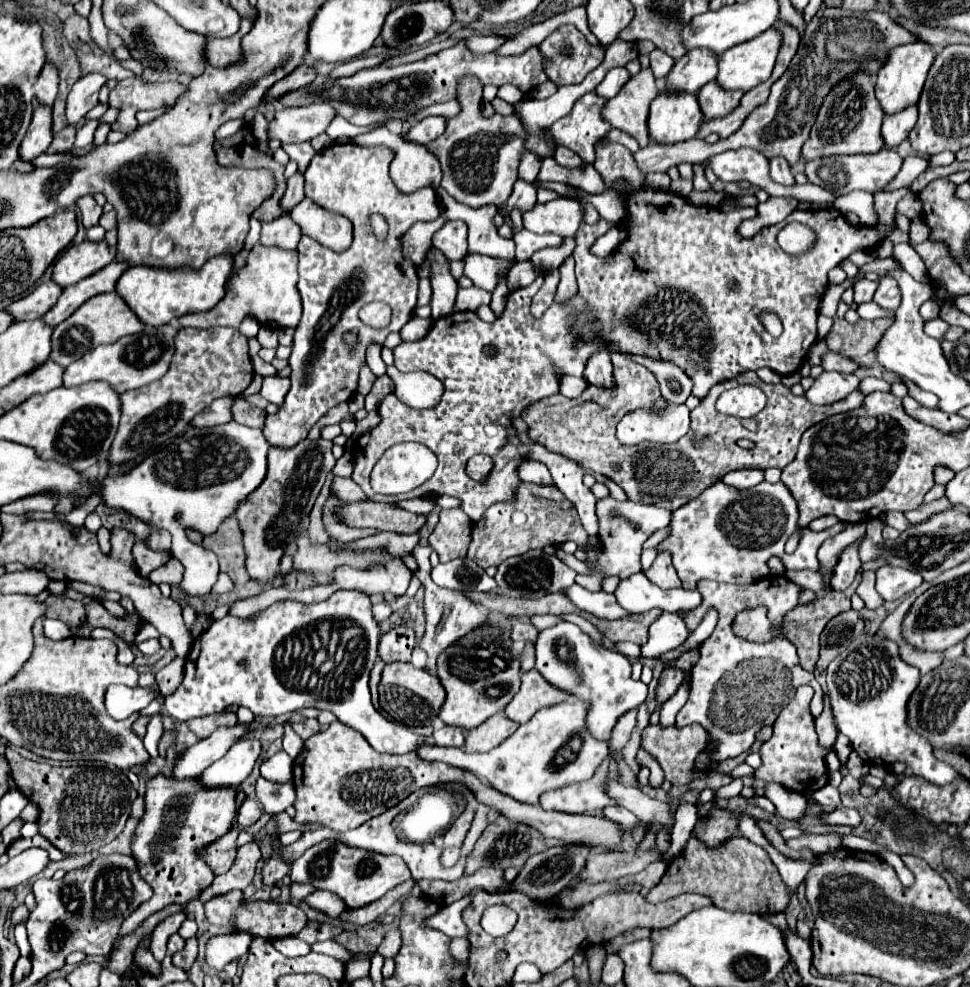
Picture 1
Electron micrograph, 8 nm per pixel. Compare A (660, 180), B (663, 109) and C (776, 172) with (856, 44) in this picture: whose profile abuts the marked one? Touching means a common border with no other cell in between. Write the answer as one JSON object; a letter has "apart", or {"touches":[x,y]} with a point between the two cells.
{"A":{"touches":[655,172]},"B":{"touches":[674,143]},"C":{"touches":[783,157]}}

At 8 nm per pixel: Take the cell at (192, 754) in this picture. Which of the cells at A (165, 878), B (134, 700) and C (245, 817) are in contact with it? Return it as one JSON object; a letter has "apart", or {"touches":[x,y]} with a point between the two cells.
{"A":{"touches":[183,779]},"B":"apart","C":"apart"}

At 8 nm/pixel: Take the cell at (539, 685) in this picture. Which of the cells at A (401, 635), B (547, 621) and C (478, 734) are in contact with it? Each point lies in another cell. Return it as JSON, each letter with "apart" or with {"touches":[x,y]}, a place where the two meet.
{"A":"apart","B":"apart","C":{"touches":[510,719]}}

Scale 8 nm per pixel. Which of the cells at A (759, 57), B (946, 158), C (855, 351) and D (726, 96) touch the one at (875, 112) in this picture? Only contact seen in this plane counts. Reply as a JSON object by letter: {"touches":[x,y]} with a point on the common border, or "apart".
{"A":"apart","B":"apart","C":"apart","D":"apart"}

